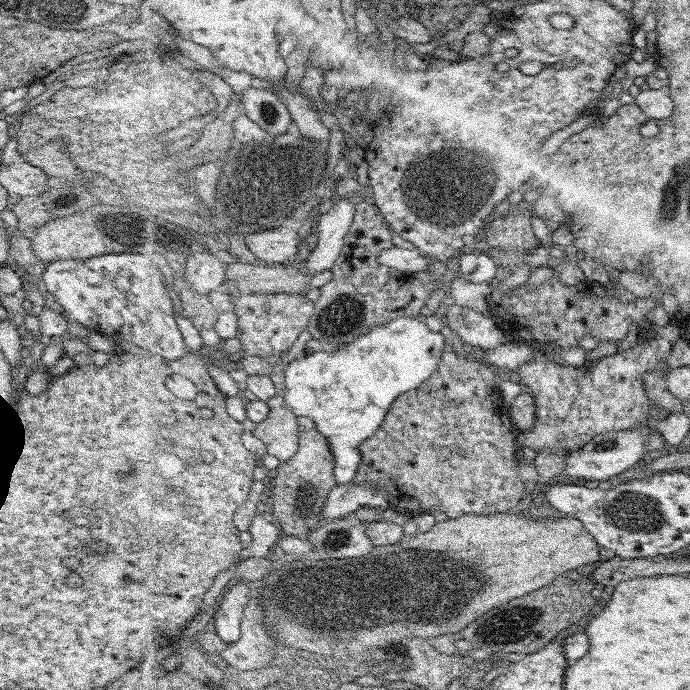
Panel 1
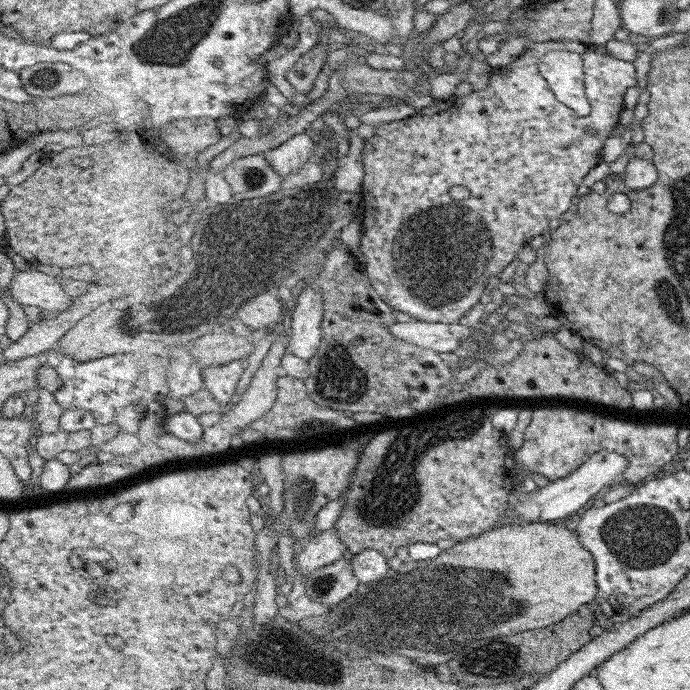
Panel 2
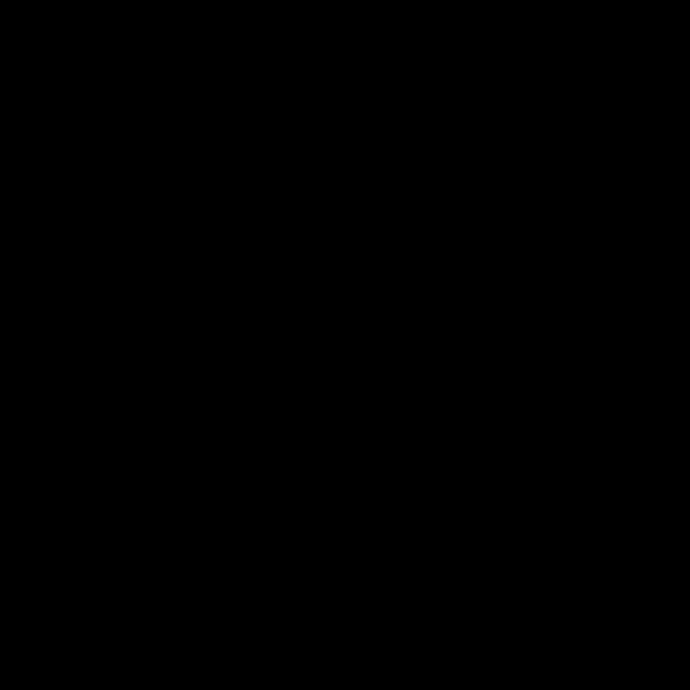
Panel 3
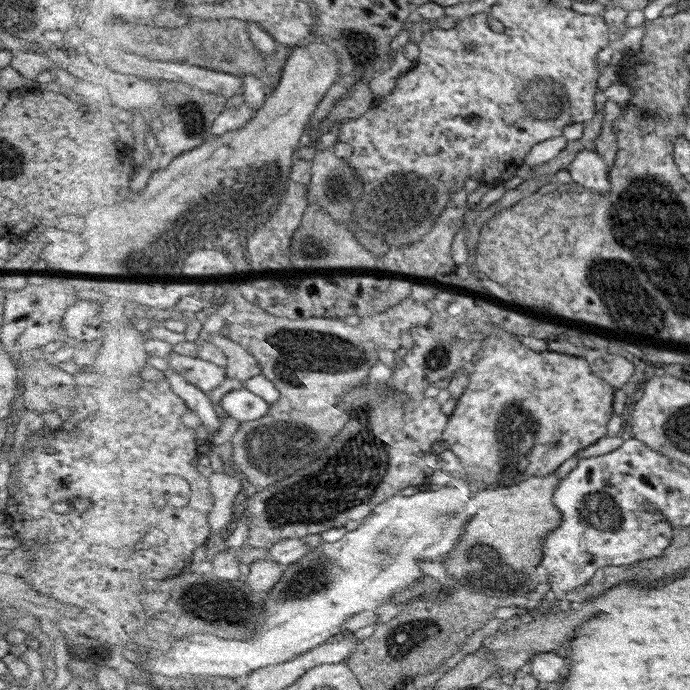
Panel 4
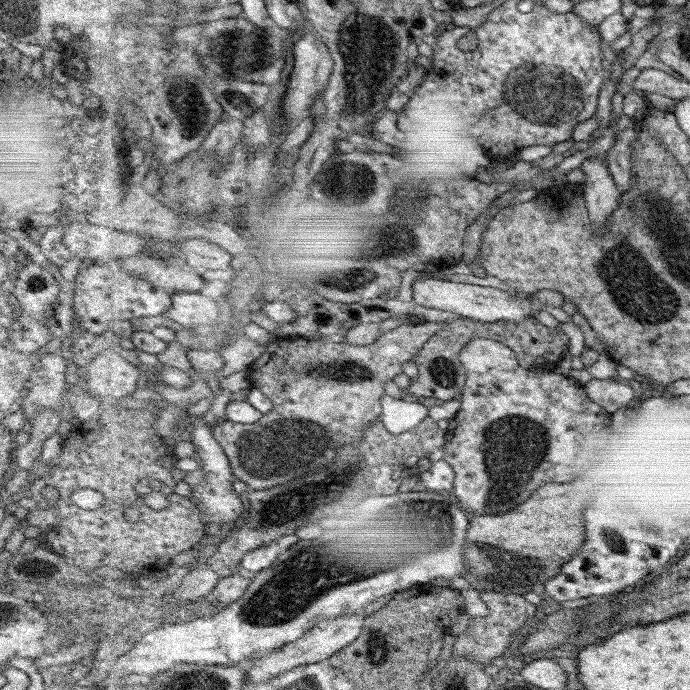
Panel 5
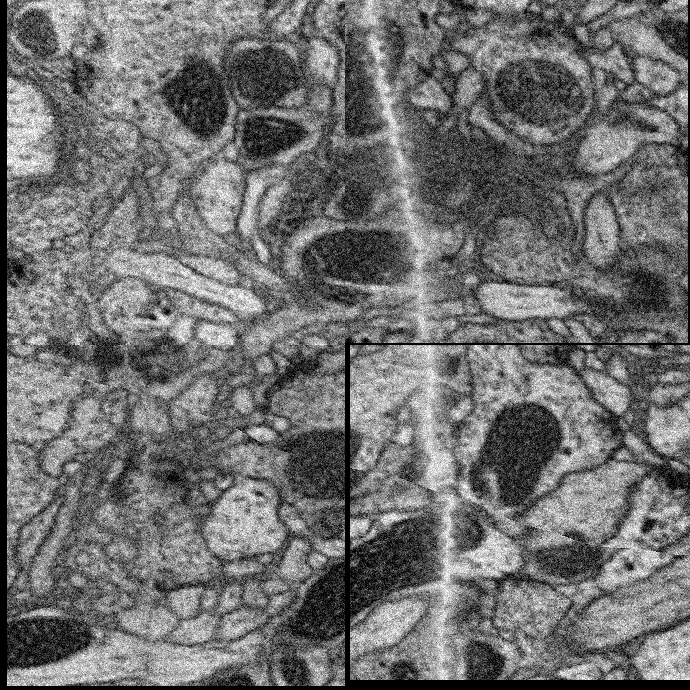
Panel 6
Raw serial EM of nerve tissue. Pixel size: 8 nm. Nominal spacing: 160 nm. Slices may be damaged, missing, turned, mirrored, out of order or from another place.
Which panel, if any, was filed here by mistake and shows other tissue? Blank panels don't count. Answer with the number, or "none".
none

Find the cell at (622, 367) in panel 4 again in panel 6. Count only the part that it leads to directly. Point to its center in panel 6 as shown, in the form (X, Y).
(618, 397)

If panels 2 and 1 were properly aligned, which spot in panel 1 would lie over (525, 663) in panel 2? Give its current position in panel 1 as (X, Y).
(522, 627)

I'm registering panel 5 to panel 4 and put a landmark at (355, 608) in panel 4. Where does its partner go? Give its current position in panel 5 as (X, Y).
(347, 607)

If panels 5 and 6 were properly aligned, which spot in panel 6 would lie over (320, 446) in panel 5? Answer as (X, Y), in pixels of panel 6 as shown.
(337, 461)

